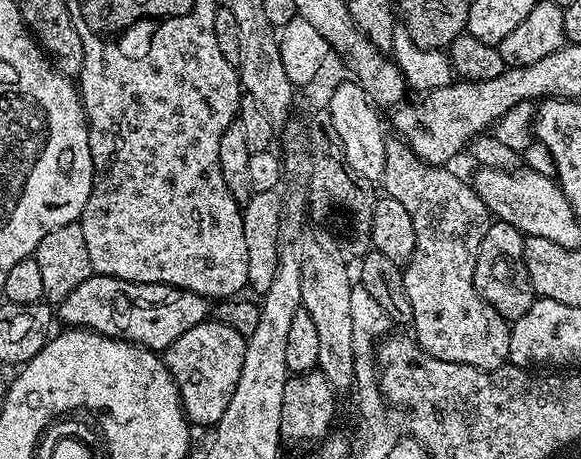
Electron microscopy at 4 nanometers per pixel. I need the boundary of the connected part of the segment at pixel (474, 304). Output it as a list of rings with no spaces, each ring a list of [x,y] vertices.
[[[402,139],[395,140],[386,140],[386,167],[384,168],[382,186],[384,185],[383,192],[389,197],[398,199],[398,203],[402,203],[402,207],[406,207],[406,211],[410,211],[410,219],[414,219],[414,251],[412,252],[412,257],[408,260],[408,264],[403,266],[403,270],[406,295],[410,295],[410,303],[412,304],[411,328],[416,329],[416,333],[414,332],[415,340],[419,341],[420,348],[426,350],[428,355],[434,359],[442,359],[459,365],[469,365],[475,369],[499,369],[501,365],[508,361],[512,331],[509,322],[505,321],[502,315],[498,315],[498,311],[494,311],[494,307],[487,305],[474,287],[474,263],[478,263],[478,247],[482,247],[482,238],[486,236],[486,231],[494,218],[488,212],[486,203],[482,203],[482,199],[476,194],[475,188],[469,182],[467,185],[462,178],[455,177],[450,171],[451,168],[443,165],[426,164],[425,161],[420,160],[419,155],[406,142]]]

